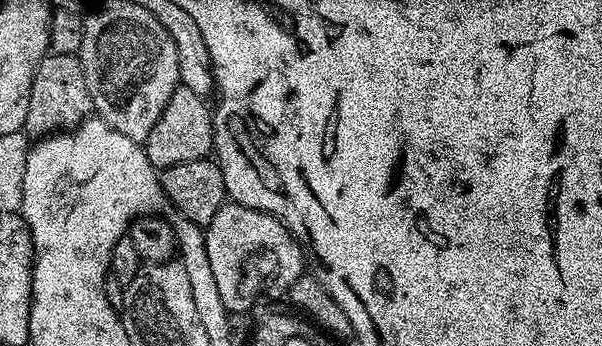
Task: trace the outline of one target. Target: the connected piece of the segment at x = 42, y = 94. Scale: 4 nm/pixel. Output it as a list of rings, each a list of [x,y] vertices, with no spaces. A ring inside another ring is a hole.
[[[49,54],[36,68],[30,90],[30,106],[26,110],[23,131],[32,138],[43,138],[76,128],[93,115],[90,90],[86,86],[84,71],[76,56]]]

